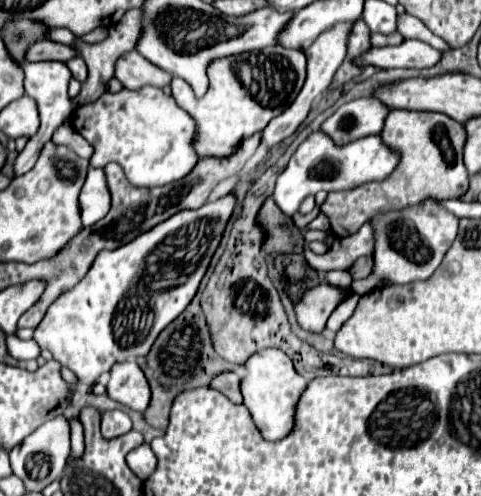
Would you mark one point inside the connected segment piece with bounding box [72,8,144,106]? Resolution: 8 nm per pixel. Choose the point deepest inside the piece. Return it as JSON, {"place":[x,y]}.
{"place":[99,57]}

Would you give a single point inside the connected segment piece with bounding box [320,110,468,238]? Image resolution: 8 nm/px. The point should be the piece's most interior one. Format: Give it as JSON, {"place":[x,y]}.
{"place":[430,145]}

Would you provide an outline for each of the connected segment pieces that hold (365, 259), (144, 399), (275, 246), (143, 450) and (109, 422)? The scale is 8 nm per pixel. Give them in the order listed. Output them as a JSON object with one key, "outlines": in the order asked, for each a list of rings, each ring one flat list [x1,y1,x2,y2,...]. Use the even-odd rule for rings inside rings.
{"outlines":[[[362,256,348,268,348,272,352,280,358,280,358,278,366,278,370,274,370,268,372,268,372,256]],[[134,360,118,362,110,370,110,380,106,384,106,394,138,412,144,412,146,404,150,404,150,388,146,376]],[[272,198,264,200,262,208,258,210,258,222,266,232,266,240,262,244,262,250,266,254,272,252,302,252,304,250,304,238,300,230,294,226,292,218,286,216]],[[140,444,138,448,134,448,126,456,126,462,140,480,146,480,146,476,150,476,150,472,154,472,154,468,156,468,156,456,154,456,150,444]],[[110,410,102,414,102,436,104,438,116,438,132,430,132,420,122,410]]]}

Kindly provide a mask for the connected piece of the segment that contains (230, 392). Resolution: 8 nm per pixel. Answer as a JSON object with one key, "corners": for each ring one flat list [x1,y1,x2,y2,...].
{"corners":[[220,372,212,378,210,386,218,392,222,392,224,396,228,396,234,404,242,404,242,394,240,394,240,388,238,388,238,380,240,376,236,372]]}

